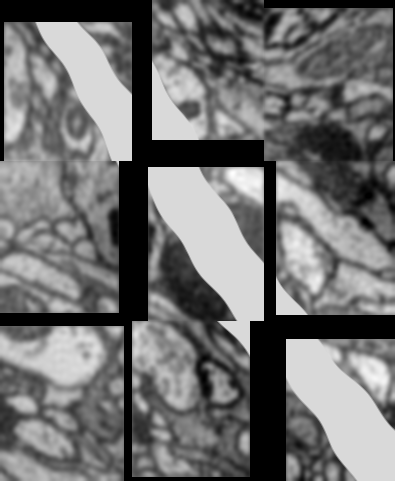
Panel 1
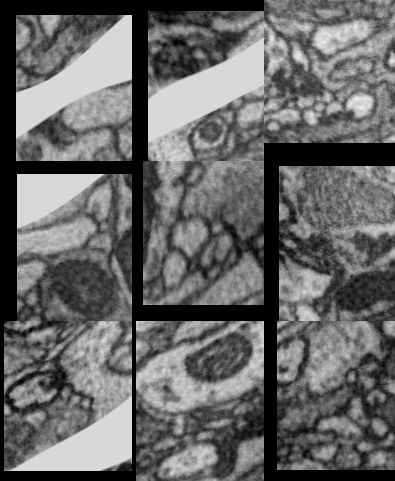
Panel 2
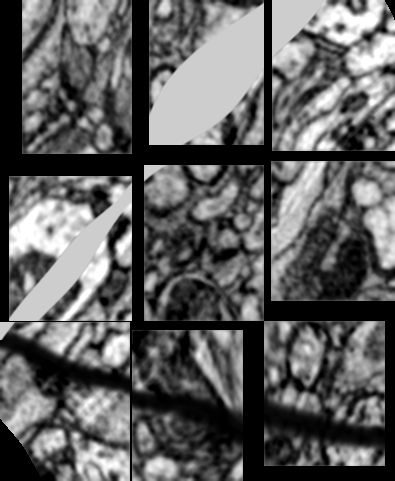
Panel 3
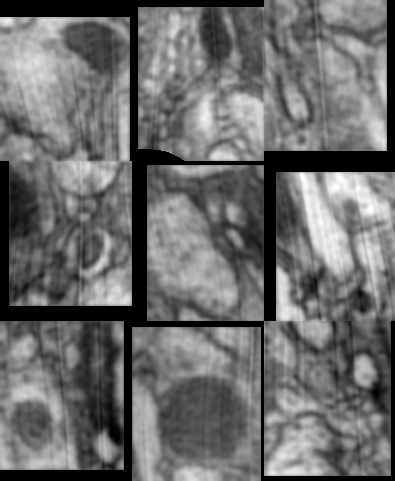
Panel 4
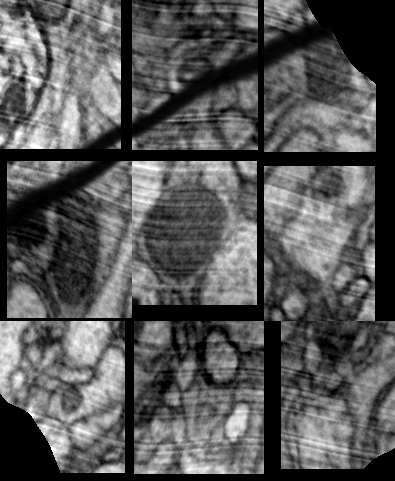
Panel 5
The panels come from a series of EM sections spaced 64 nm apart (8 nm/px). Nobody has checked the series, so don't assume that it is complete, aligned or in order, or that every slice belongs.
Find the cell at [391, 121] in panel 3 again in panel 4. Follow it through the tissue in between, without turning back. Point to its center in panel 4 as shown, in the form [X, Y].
[314, 303]

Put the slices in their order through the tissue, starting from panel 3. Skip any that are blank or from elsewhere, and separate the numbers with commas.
3, 2, 1, 4, 5

